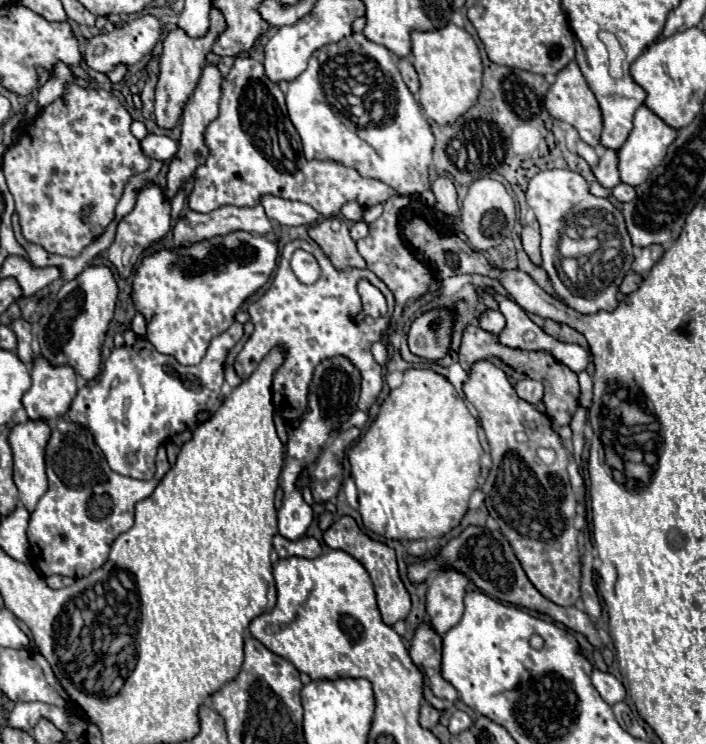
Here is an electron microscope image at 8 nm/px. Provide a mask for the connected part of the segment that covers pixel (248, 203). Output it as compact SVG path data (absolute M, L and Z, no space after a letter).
M238 56L234 60L234 66L232 66L230 74L226 76L226 82L222 88L220 114L206 130L206 144L210 148L210 156L196 170L196 182L194 182L192 194L188 198L188 204L194 212L208 214L226 204L252 208L252 206L260 204L260 198L264 194L272 194L272 196L310 204L324 218L330 218L330 216L336 216L346 202L356 200L362 208L370 208L374 204L384 204L394 194L392 188L388 188L388 184L384 184L380 180L372 180L372 178L362 178L354 168L348 168L348 166L342 166L342 164L330 162L330 160L324 160L324 162L306 160L302 154L300 136L288 118L284 94L282 94L280 86L272 84L264 76L262 62L258 62L250 56Z

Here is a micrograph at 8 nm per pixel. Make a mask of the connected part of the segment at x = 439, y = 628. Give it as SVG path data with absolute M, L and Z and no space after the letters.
M438 570L434 580L430 580L426 610L438 634L448 632L448 628L460 622L460 616L464 614L464 594L468 582L468 576L458 570Z

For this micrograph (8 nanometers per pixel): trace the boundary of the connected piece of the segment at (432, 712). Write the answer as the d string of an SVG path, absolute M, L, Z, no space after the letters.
M424 702L420 708L420 724L424 728L432 728L438 722L438 718L440 718L440 712L434 706L430 706L428 702Z

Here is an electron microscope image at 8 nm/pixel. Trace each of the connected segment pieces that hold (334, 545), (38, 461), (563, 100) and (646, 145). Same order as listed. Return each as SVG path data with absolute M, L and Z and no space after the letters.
M342 516L338 520L332 522L332 526L328 530L322 532L322 538L324 538L324 544L332 550L344 550L348 552L352 558L356 558L370 574L372 578L372 584L376 588L376 598L378 598L378 608L382 612L382 620L388 624L388 626L394 626L396 620L402 620L408 616L410 612L410 596L408 596L408 590L398 574L398 566L396 566L396 554L392 548L388 548L386 544L382 542L376 542L372 540L370 536L366 536L358 524L354 522L352 516Z
M28 420L26 424L16 424L8 436L12 452L14 452L14 482L16 482L16 488L20 492L20 502L24 504L24 508L28 512L34 512L36 502L48 490L46 464L44 464L44 448L46 448L48 438L50 438L50 428L42 420L38 420L38 422Z
M572 62L566 70L562 70L556 78L556 82L550 86L548 90L548 96L544 97L544 107L550 116L554 116L556 120L562 120L562 122L568 122L572 124L580 138L590 144L592 148L598 148L600 146L600 134L602 134L602 112L600 112L600 106L598 106L598 100L596 96L592 94L592 90L588 88L580 68L576 62Z
M640 106L636 110L636 116L634 116L634 130L630 132L626 144L618 150L618 158L620 158L620 178L624 184L630 184L630 186L638 186L642 184L656 166L662 164L664 156L666 156L666 150L668 146L676 140L678 136L678 130L668 126L662 118L658 118L648 106Z

